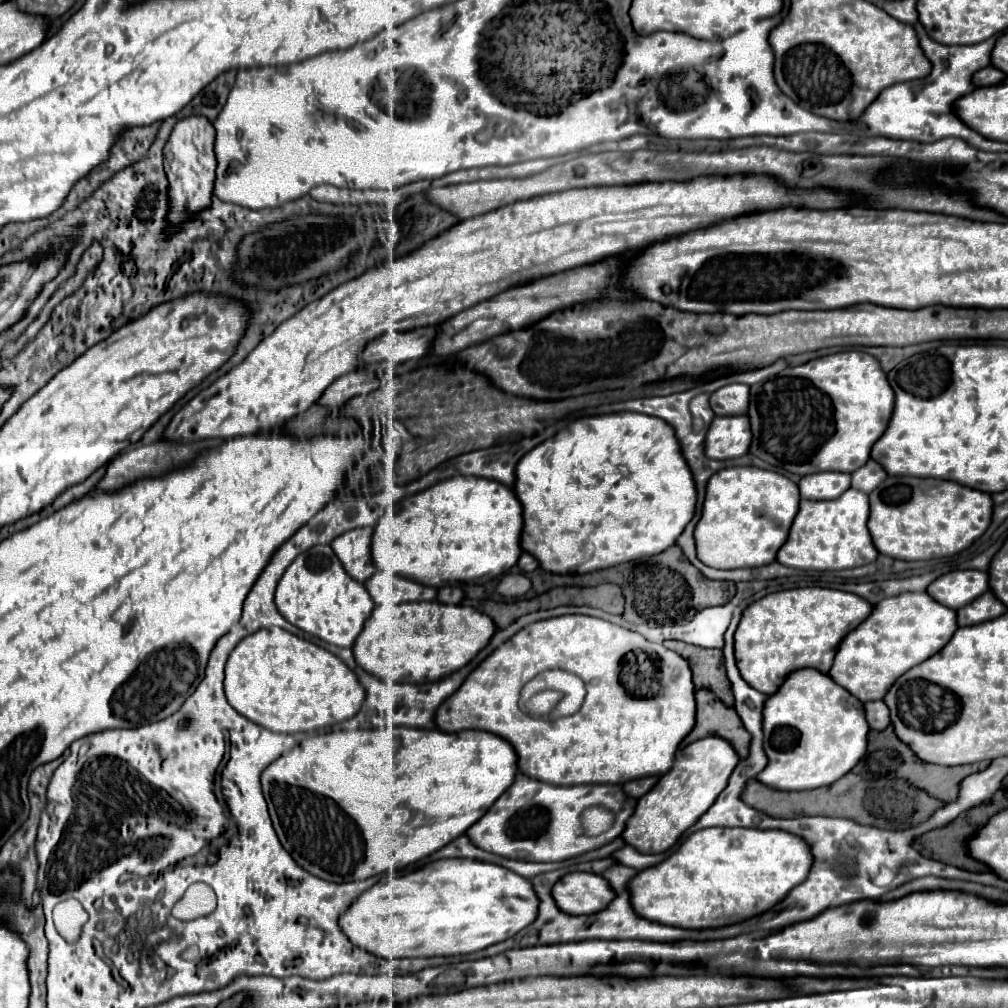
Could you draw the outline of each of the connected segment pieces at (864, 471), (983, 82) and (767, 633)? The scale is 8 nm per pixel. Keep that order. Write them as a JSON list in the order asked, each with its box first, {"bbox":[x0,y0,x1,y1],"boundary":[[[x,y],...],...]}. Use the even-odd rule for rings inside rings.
[{"bbox":[852,460,888,494],"boundary":[[[868,460],[864,466],[860,466],[860,470],[852,472],[852,488],[870,494],[876,486],[880,486],[880,482],[884,482],[884,478],[888,478],[884,468],[878,462]]]},{"bbox":[972,66,1004,86],"boundary":[[[986,66],[982,70],[978,70],[976,74],[972,74],[972,84],[974,86],[994,86],[1000,80],[1004,80],[1004,74],[992,66]]]},{"bbox":[734,588,872,696],"boundary":[[[794,588],[794,590],[780,590],[766,594],[764,598],[756,600],[742,612],[742,620],[734,632],[734,654],[736,654],[738,670],[752,688],[768,696],[774,694],[784,682],[784,678],[794,670],[816,668],[828,674],[842,638],[850,630],[854,630],[870,612],[872,606],[864,598],[832,588]]]}]

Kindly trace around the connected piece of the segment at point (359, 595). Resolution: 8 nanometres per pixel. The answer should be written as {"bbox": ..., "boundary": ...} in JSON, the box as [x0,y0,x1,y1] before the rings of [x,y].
{"bbox":[276,546,374,648],"boundary":[[[312,546],[284,572],[276,588],[278,612],[300,630],[334,646],[350,648],[374,610],[368,590],[350,578],[330,546]]]}

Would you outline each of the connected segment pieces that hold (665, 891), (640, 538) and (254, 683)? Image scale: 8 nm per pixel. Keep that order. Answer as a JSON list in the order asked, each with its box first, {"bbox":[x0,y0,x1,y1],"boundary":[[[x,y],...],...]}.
[{"bbox":[628,828,812,930],"boundary":[[[704,828],[690,834],[670,858],[638,872],[630,880],[628,890],[632,894],[632,910],[636,910],[640,918],[690,930],[720,928],[744,922],[770,910],[788,894],[788,890],[804,882],[810,864],[812,856],[808,844],[790,832],[756,828]]]},{"bbox":[514,412,694,574],"boundary":[[[618,412],[574,420],[564,430],[530,450],[516,466],[514,494],[524,508],[522,550],[554,574],[588,574],[664,552],[694,516],[694,480],[674,430],[660,418]]]},{"bbox":[226,628,364,732],"boundary":[[[264,628],[240,640],[226,662],[228,704],[272,732],[308,732],[356,716],[364,688],[356,674],[334,654],[282,628]]]}]

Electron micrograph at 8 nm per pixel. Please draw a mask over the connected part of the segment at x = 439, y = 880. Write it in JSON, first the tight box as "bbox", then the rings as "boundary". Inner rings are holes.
{"bbox":[340,858,540,960],"boundary":[[[442,858],[407,874],[387,874],[368,892],[360,894],[352,906],[348,906],[348,910],[340,916],[340,928],[354,946],[388,960],[456,956],[478,952],[512,938],[516,932],[534,922],[538,904],[540,902],[532,884],[512,870],[470,858]]]}

